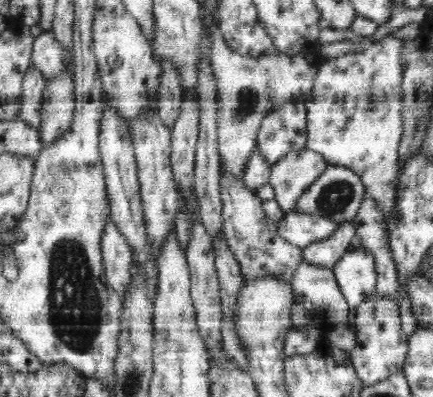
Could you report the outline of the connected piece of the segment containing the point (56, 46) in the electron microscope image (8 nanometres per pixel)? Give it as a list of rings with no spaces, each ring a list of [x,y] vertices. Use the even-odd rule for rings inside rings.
[[[52,30],[35,37],[30,61],[46,80],[56,79],[57,75],[62,75],[64,67],[68,67],[68,57]]]

